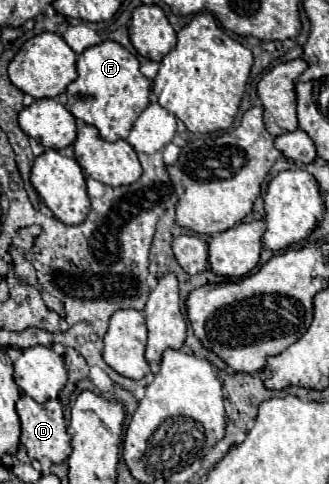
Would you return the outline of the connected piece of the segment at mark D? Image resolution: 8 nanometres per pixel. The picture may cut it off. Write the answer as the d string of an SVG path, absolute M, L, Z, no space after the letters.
M21 395L21 399L17 401L17 415L21 419L21 443L27 447L29 459L37 459L37 461L47 459L57 465L69 457L71 445L69 445L69 435L65 431L65 419L59 401L37 403L31 397Z

